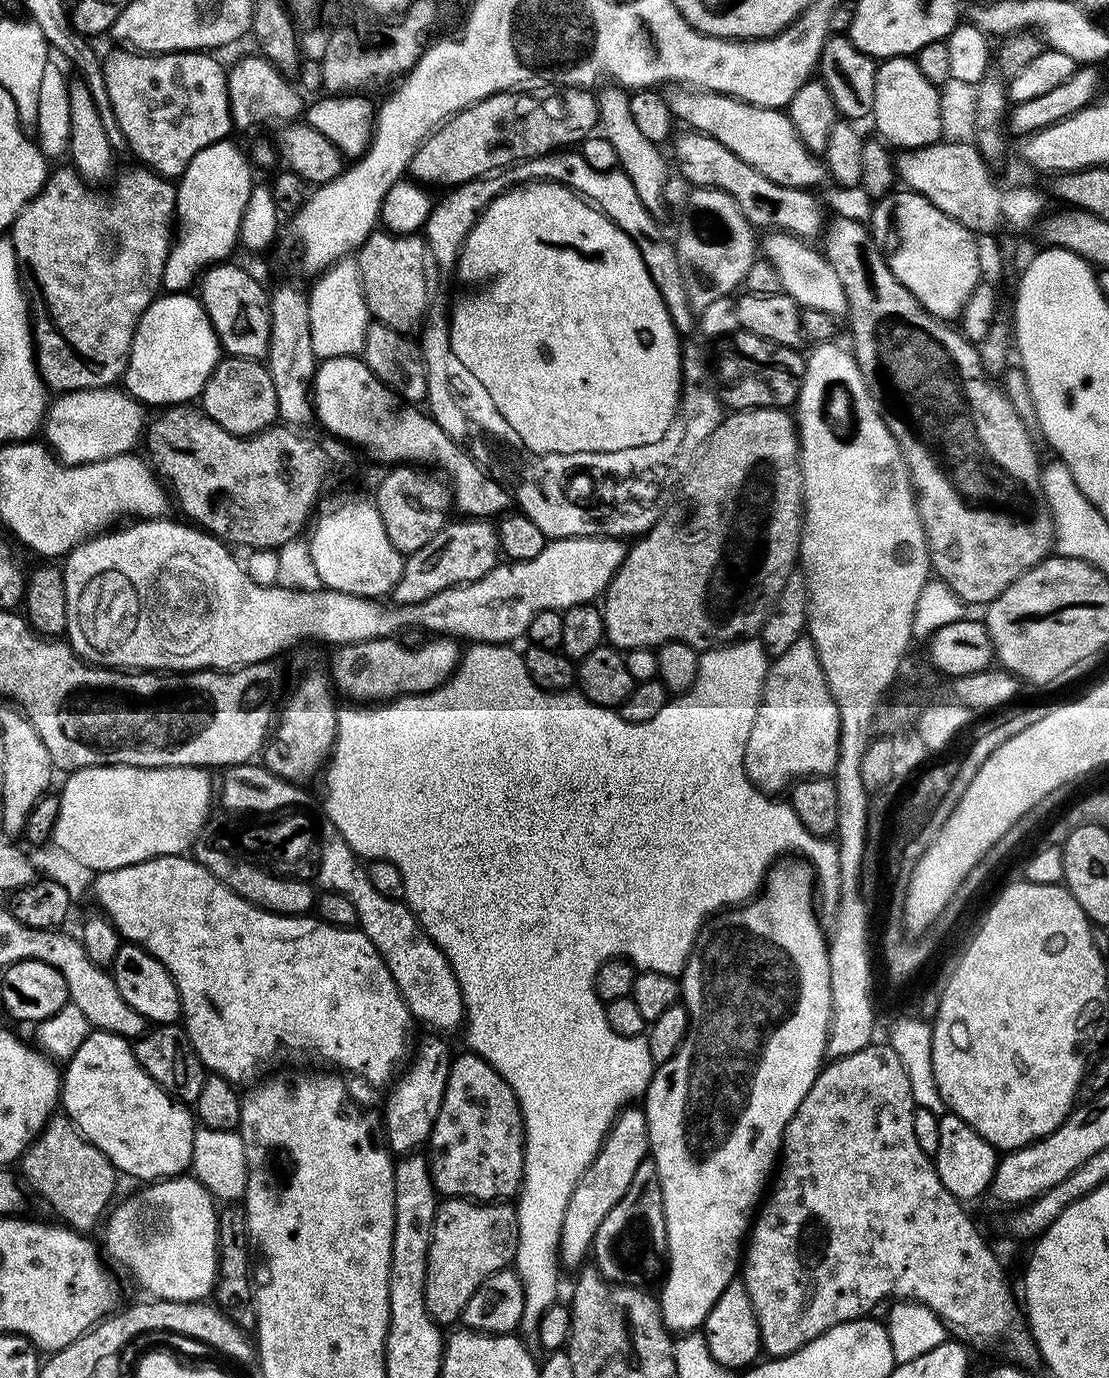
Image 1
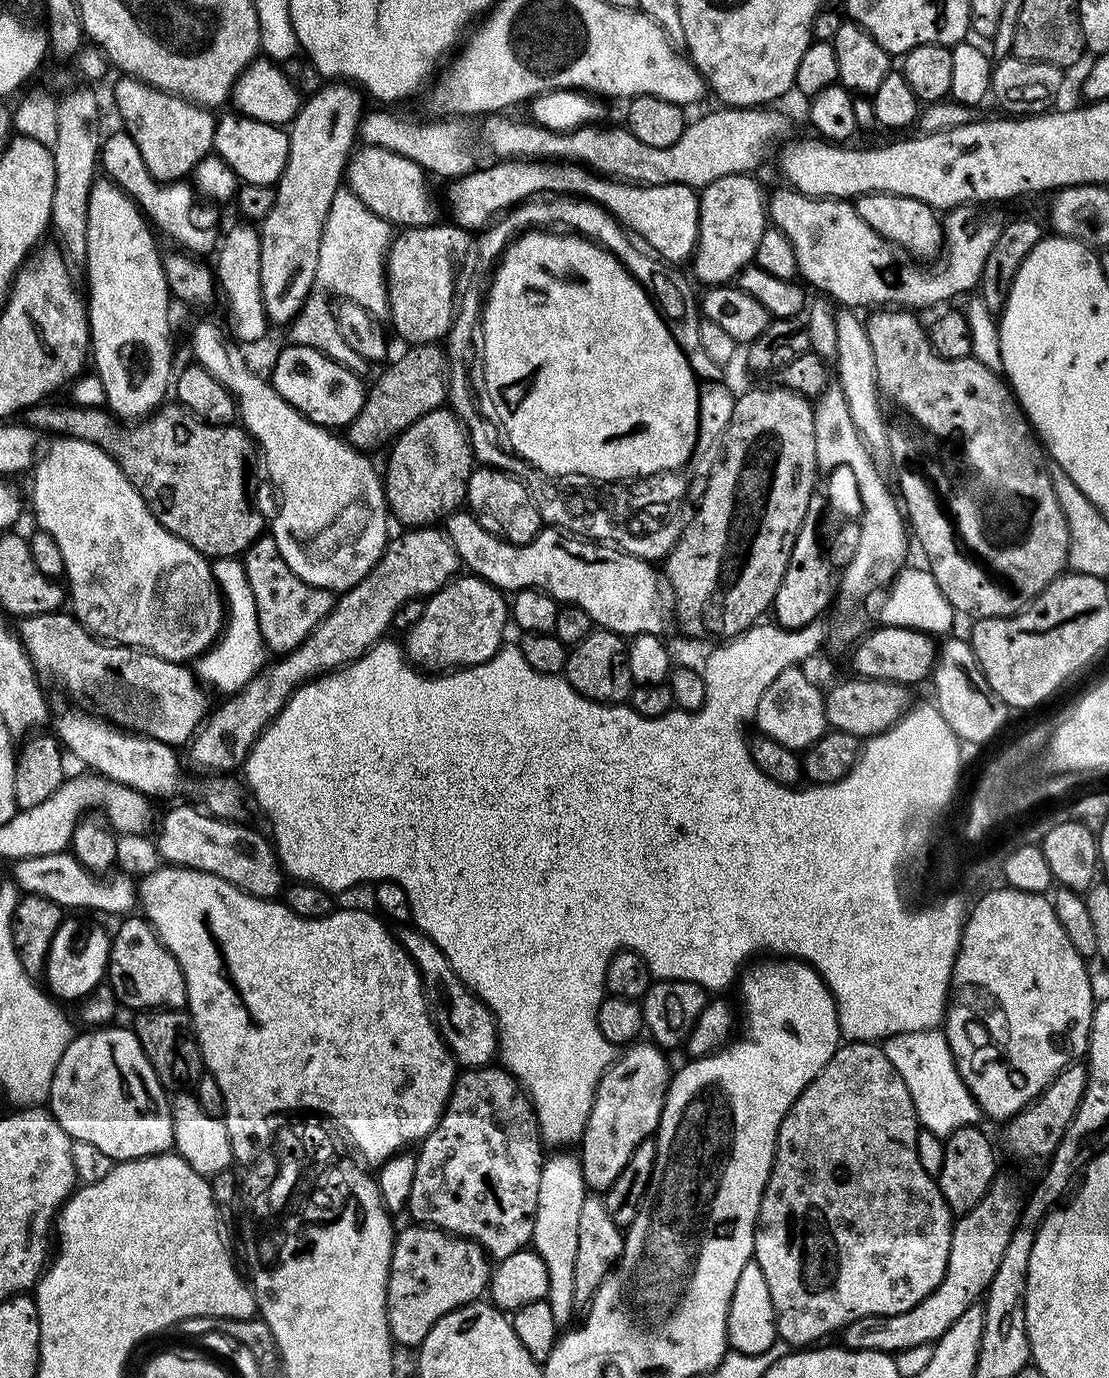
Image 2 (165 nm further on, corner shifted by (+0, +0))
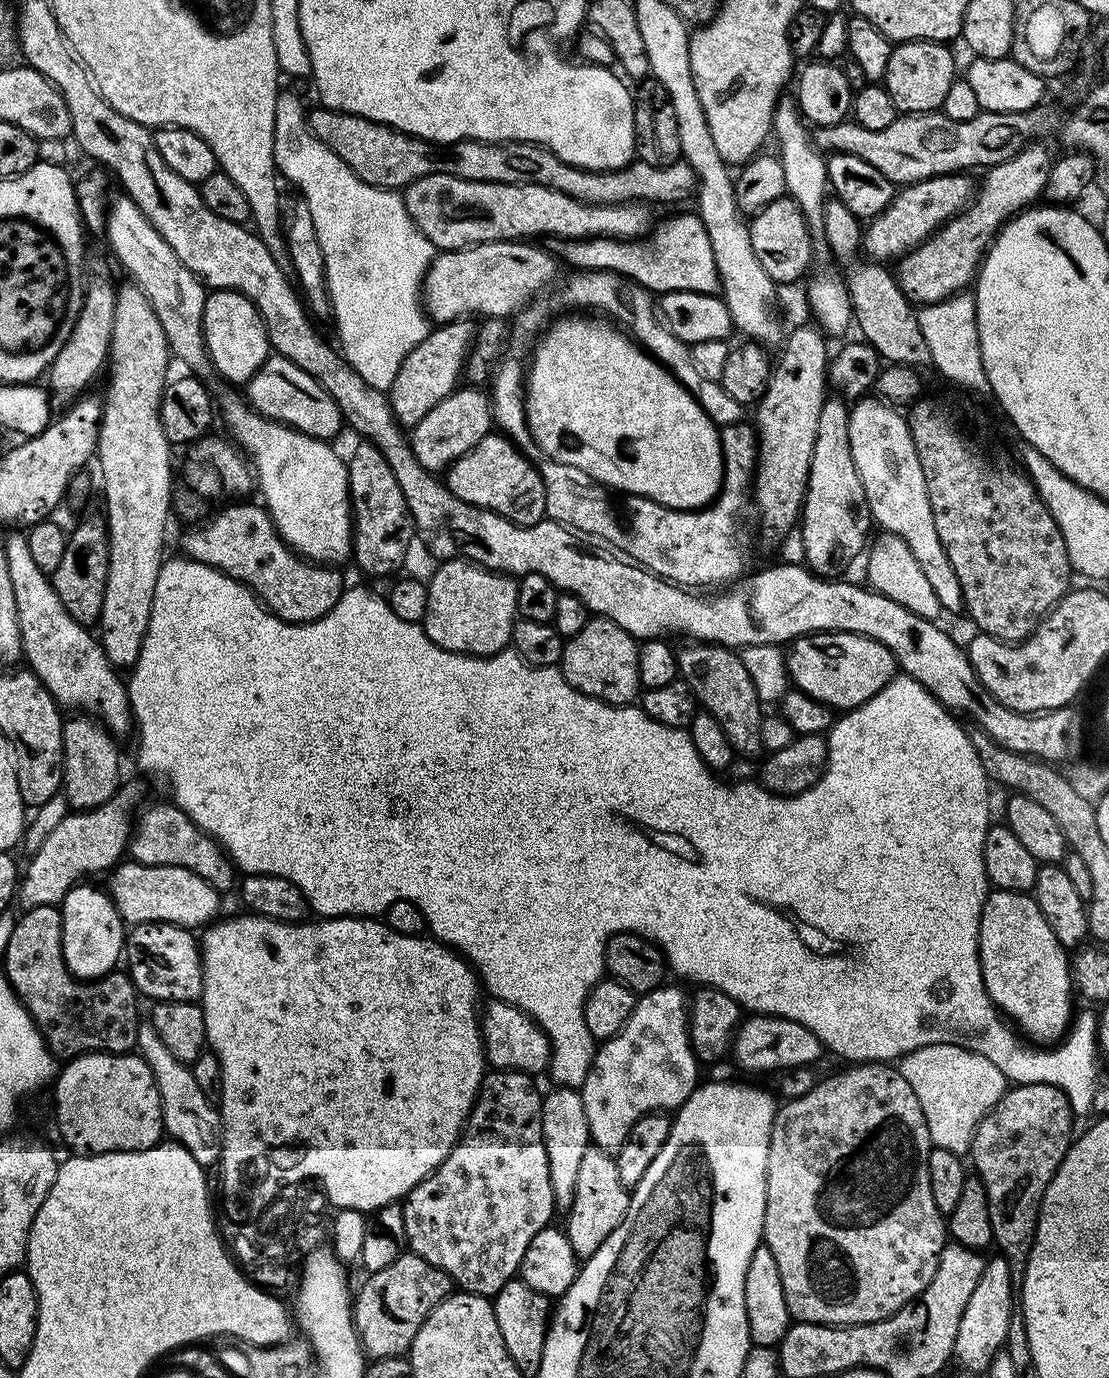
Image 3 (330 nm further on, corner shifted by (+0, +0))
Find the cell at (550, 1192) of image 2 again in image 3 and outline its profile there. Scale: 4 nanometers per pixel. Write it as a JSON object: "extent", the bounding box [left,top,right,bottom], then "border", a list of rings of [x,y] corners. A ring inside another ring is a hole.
{"extent":[542,1086,590,1210],"border":[[[563,1086],[553,1089],[553,1092],[545,1091],[542,1096],[542,1138],[546,1146],[546,1158],[550,1162],[550,1186],[554,1188],[557,1209],[566,1210],[574,1202],[574,1185],[578,1179],[582,1154],[586,1154],[590,1146],[590,1137],[586,1106],[579,1091]]]}

